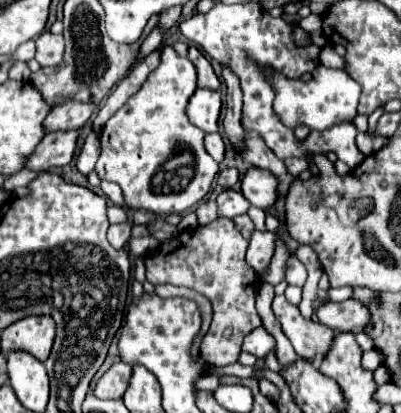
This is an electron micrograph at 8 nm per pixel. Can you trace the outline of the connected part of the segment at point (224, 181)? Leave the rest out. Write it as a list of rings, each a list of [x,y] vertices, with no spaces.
[[[227,168],[227,170],[221,170],[219,176],[217,176],[217,184],[221,188],[235,188],[235,184],[239,182],[239,170],[237,168]]]

